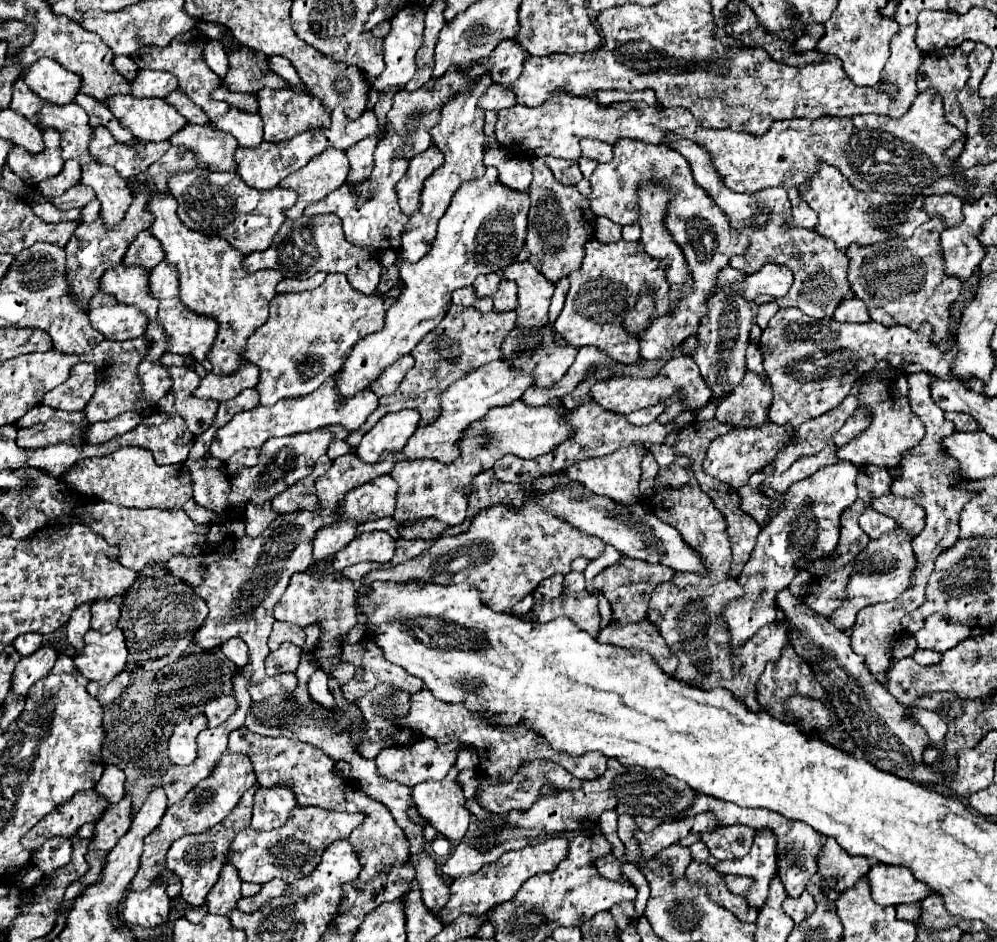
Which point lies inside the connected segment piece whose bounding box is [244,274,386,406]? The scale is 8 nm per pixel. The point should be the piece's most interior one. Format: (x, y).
(308, 337)

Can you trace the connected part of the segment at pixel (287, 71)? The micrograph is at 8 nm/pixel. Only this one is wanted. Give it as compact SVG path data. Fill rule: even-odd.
M272 56L270 58L270 70L276 72L276 74L280 74L282 78L286 78L290 82L298 82L300 80L298 74L296 74L296 70L292 68L292 64L286 58L282 58L282 56Z

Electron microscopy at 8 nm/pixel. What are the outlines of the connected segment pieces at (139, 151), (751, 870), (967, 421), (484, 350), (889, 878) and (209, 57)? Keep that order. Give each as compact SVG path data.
M96 128L92 142L90 142L90 154L112 168L122 178L132 178L140 172L144 172L150 164L160 160L164 152L170 148L170 142L146 142L136 146L124 146L112 138L112 134L106 128Z
M756 830L756 838L748 856L740 860L726 860L716 864L718 872L752 878L746 902L760 910L768 898L770 880L776 876L776 838L768 830Z
M944 412L944 418L954 422L958 432L976 432L980 428L978 422L970 414L964 414L964 412Z
M466 306L448 308L448 314L438 324L438 328L434 328L428 336L424 336L420 340L420 346L416 346L412 350L416 364L404 374L398 390L388 394L388 396L382 396L378 402L378 408L368 416L368 422L362 426L362 430L352 432L346 442L356 448L360 444L360 438L384 414L404 410L404 408L414 408L420 412L418 426L432 424L440 416L438 394L442 394L452 382L460 380L460 376L484 366L492 360L500 360L502 358L500 346L502 346L504 338L508 336L508 332L512 330L512 326L516 326L516 314L514 312L494 312L492 310L492 312L482 314L482 312L478 312L474 308L466 308Z
M874 864L868 872L868 884L872 890L872 900L882 906L912 904L924 900L930 894L930 886L916 882L912 872L902 866Z
M214 40L206 42L204 60L220 78L224 78L224 74L228 72L228 56L226 56L226 52L224 52L220 42L214 42Z

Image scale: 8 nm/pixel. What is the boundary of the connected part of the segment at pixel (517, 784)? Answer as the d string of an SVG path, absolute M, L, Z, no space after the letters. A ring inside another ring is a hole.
M526 762L520 766L520 770L512 776L510 782L492 784L488 778L484 778L476 792L476 800L492 814L504 816L504 814L508 814L508 810L528 810L528 806L532 806L542 796L540 790L546 784L550 784L556 790L576 790L582 786L582 780L572 778L562 766L556 766L554 762Z

